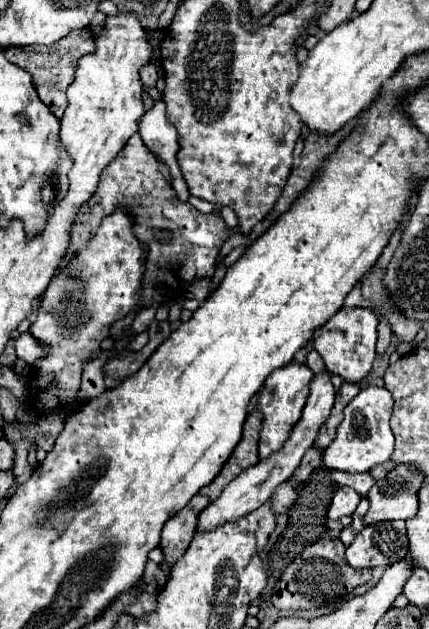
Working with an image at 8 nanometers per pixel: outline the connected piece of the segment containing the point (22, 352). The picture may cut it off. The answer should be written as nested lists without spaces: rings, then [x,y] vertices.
[[[22,333],[16,341],[16,353],[20,359],[24,359],[26,363],[34,365],[36,361],[40,361],[42,357],[46,357],[46,345],[42,341],[38,341],[32,333]]]

